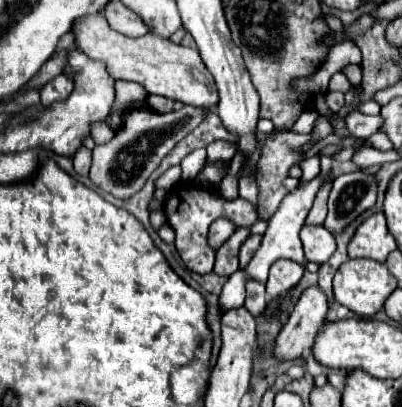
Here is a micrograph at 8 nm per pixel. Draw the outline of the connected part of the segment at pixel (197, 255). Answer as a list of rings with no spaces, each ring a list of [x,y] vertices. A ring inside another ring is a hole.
[[[197,180],[179,182],[169,190],[169,196],[165,200],[165,214],[167,214],[167,224],[171,224],[171,228],[177,234],[175,248],[179,252],[181,260],[185,262],[185,266],[189,270],[193,270],[197,274],[209,274],[215,264],[215,250],[209,248],[209,244],[207,244],[207,230],[213,220],[217,220],[219,216],[225,216],[229,220],[235,220],[237,226],[251,226],[257,220],[257,210],[249,202],[245,202],[241,198],[223,200],[213,188],[203,186]]]

